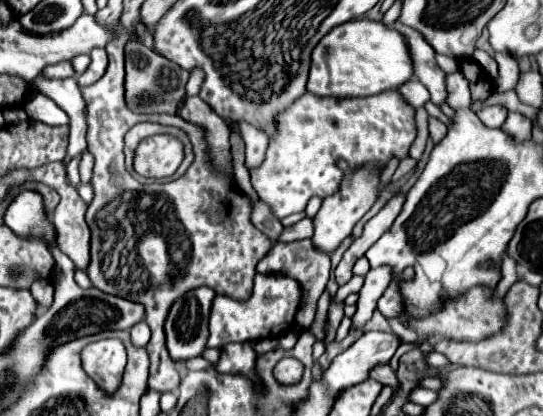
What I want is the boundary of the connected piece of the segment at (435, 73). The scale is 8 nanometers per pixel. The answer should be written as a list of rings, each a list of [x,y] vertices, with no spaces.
[[[395,21],[393,29],[399,31],[405,37],[405,43],[409,45],[407,49],[409,49],[409,55],[413,61],[415,77],[429,89],[431,101],[435,105],[441,105],[445,101],[445,73],[435,63],[433,47],[421,37],[421,33],[403,25],[401,21]]]

